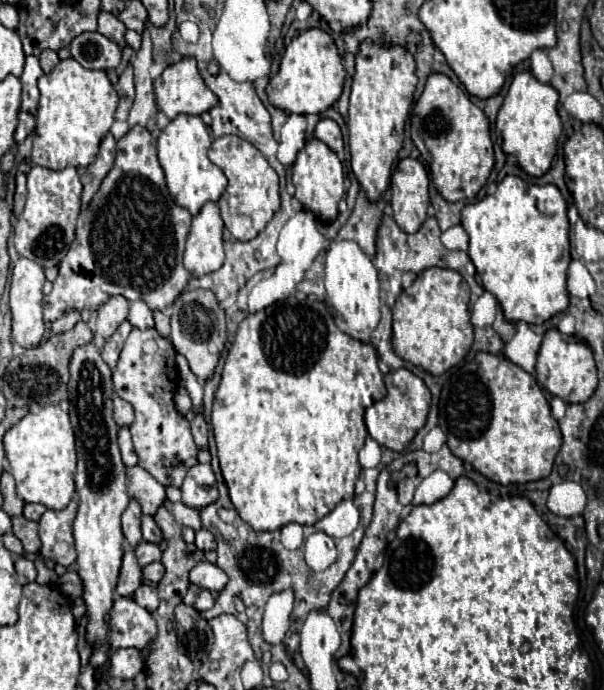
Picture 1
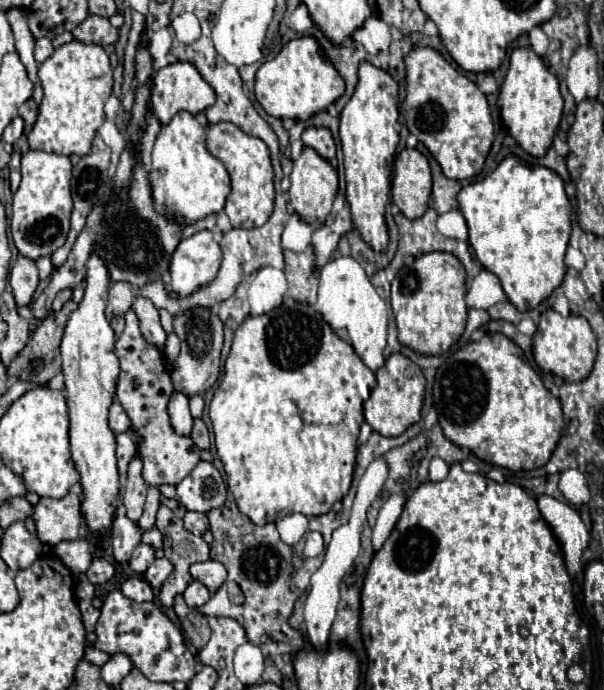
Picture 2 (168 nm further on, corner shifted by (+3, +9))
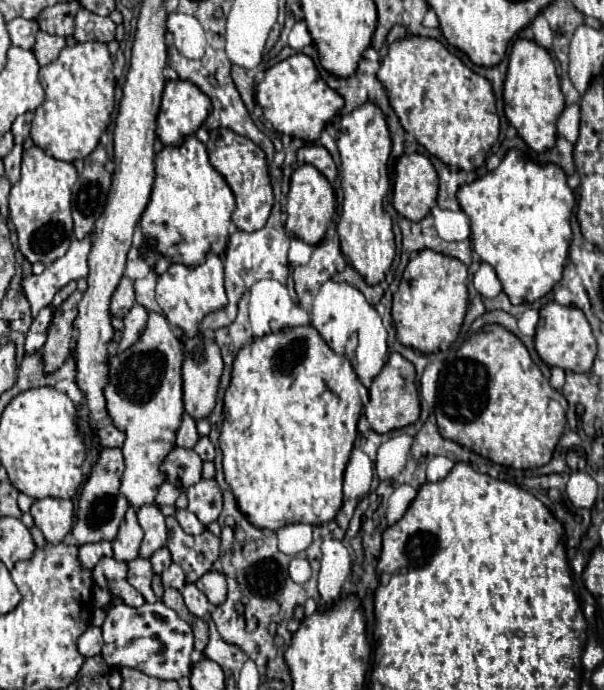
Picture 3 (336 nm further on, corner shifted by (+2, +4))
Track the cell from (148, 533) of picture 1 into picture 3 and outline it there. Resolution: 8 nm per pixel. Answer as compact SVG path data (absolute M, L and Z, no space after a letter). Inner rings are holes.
M160 548L160 550L156 550L156 552L152 554L150 562L152 562L152 570L154 570L156 574L160 574L164 568L168 568L168 566L172 564L172 558L170 558L170 552L168 552L166 548Z

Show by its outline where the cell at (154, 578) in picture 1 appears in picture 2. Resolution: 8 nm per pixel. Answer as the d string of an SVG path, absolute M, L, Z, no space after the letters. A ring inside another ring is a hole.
M157 559L149 569L147 569L147 573L143 575L147 581L149 581L149 585L153 587L153 589L159 589L165 581L167 581L167 577L173 573L173 563L169 561L169 559Z

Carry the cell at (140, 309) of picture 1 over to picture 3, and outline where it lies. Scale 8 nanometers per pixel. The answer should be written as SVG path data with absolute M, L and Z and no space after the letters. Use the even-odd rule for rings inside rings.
M158 312L148 314L146 330L142 332L140 342L130 346L118 358L110 358L110 382L104 390L104 396L112 422L126 434L126 442L122 446L126 470L120 492L136 510L152 504L158 486L166 480L158 468L174 446L176 430L184 414L180 366L180 340L172 334L168 320Z

